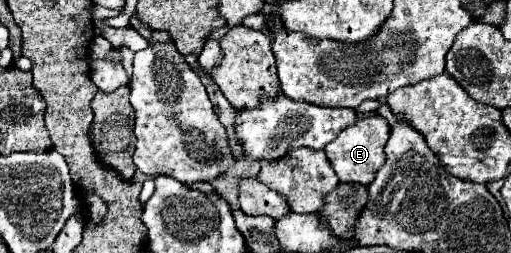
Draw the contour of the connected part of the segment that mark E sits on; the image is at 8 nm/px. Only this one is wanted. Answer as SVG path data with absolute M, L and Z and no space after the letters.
M378 114L362 118L362 120L358 120L358 124L342 130L336 136L336 140L332 140L324 148L336 176L340 178L340 182L358 182L358 184L368 186L374 180L378 168L386 162L384 146L388 142L388 136L390 136L390 128L388 128L386 120L382 116L378 116Z

